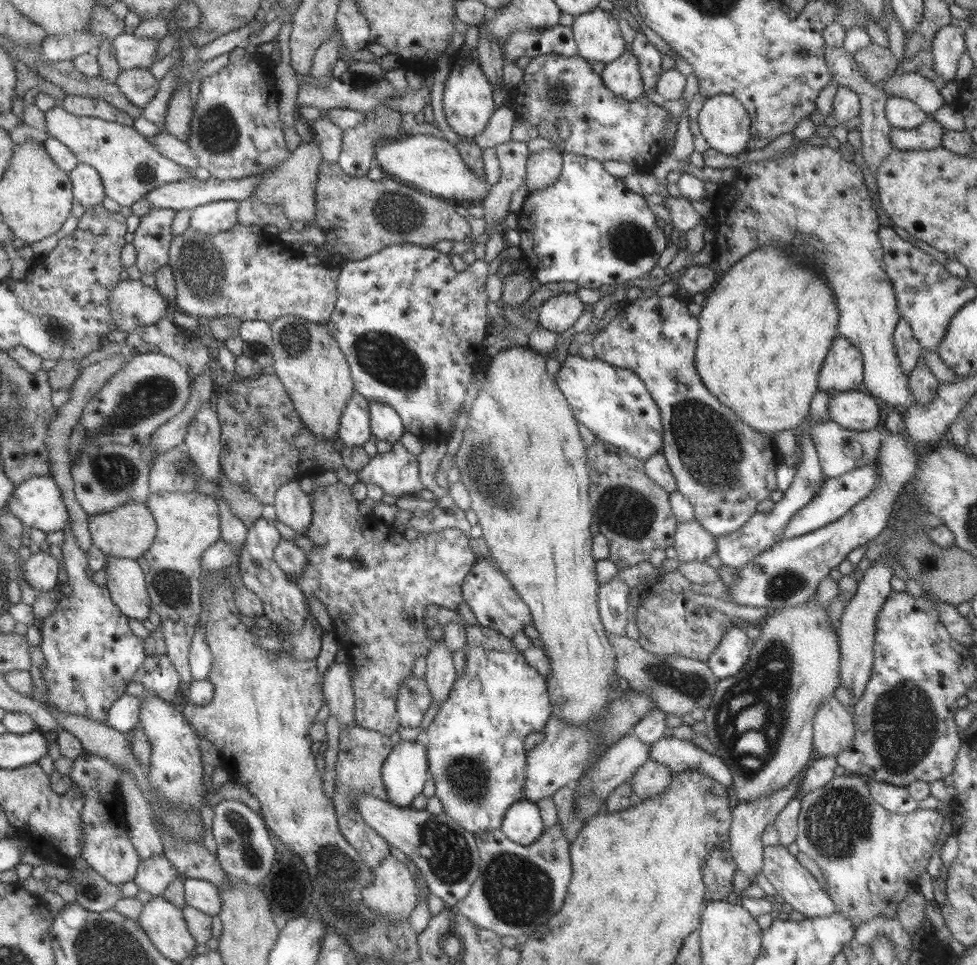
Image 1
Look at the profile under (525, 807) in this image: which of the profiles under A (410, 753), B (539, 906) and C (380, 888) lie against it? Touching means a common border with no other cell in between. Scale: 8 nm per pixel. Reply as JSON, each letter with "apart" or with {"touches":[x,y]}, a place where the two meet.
{"A":"apart","B":{"touches":[518,843]},"C":"apart"}

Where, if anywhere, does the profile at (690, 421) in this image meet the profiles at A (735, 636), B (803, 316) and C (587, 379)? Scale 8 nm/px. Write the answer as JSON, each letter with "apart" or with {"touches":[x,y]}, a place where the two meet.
{"A":"apart","B":{"touches":[714,395]},"C":{"touches":[645,388]}}

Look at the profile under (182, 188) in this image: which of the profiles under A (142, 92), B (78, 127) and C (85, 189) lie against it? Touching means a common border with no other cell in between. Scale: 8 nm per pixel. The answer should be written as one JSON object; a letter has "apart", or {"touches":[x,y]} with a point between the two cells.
{"A":"apart","B":{"touches":[164,183]},"C":"apart"}

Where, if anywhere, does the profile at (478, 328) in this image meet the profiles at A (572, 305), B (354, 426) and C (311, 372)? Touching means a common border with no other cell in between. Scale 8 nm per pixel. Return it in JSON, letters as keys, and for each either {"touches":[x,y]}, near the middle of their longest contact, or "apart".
{"A":"apart","B":{"touches":[360,395]},"C":{"touches":[342,355]}}

